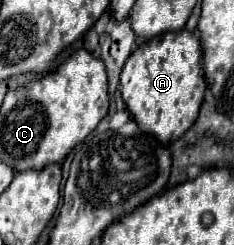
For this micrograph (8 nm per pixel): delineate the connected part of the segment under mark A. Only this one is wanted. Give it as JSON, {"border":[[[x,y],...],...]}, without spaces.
{"border":[[[182,28],[142,42],[124,64],[120,88],[126,108],[142,132],[156,136],[162,144],[176,140],[196,122],[206,92],[198,36]]]}

